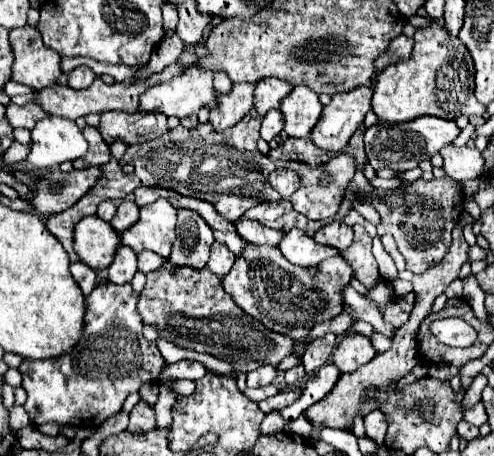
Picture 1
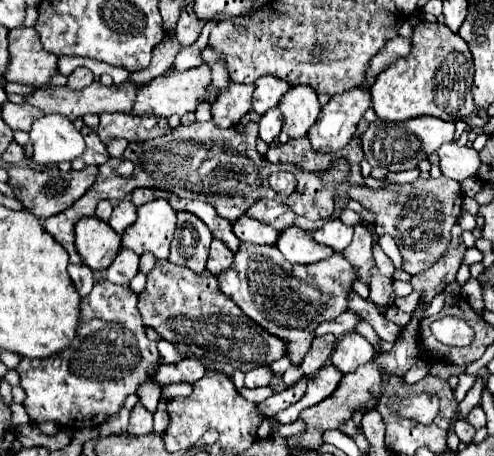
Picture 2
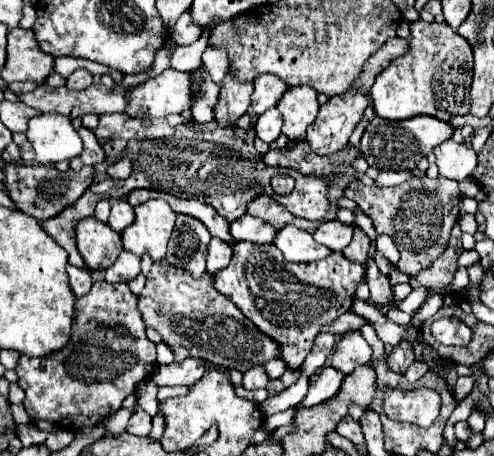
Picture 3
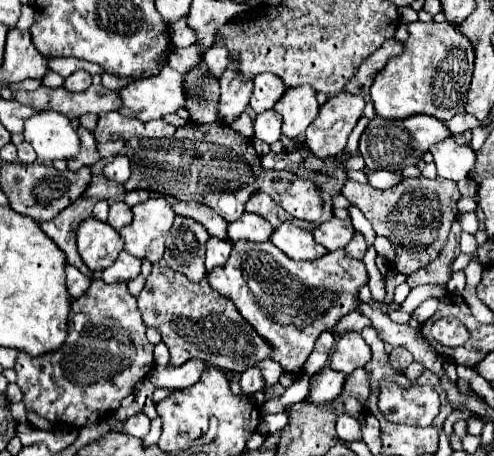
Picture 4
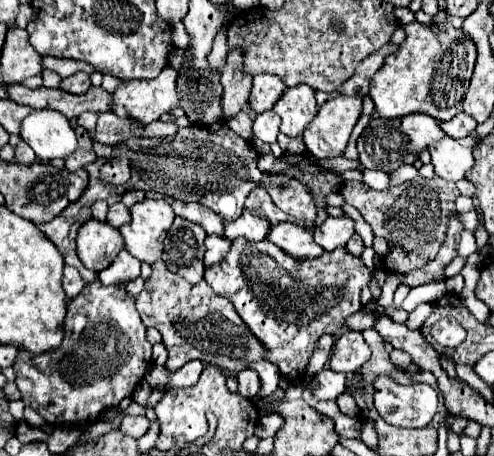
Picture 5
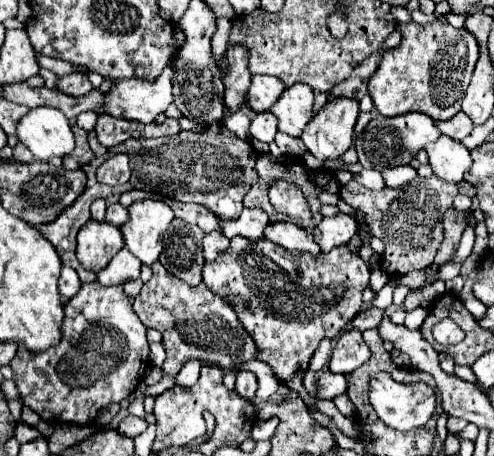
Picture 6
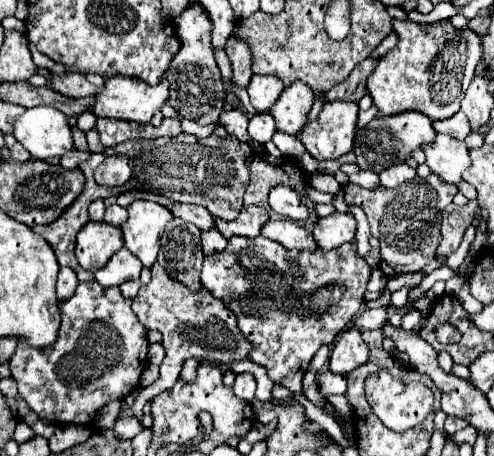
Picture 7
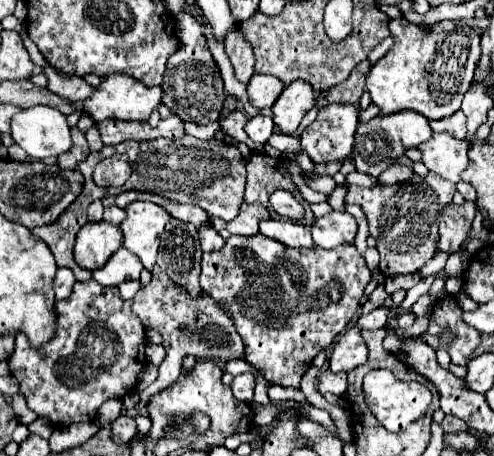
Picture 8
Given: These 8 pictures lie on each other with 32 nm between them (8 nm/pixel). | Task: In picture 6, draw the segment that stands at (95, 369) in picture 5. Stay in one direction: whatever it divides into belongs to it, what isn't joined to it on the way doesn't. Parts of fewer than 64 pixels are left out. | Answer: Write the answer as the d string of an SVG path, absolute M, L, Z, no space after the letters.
M100 282L82 284L80 292L64 304L62 338L56 348L48 352L28 352L24 344L18 344L18 352L10 362L14 382L22 394L26 406L30 406L46 422L68 424L92 424L102 408L112 402L122 402L140 384L146 368L150 366L150 346L146 340L146 328L132 310L132 298L122 292L122 286L102 286Z

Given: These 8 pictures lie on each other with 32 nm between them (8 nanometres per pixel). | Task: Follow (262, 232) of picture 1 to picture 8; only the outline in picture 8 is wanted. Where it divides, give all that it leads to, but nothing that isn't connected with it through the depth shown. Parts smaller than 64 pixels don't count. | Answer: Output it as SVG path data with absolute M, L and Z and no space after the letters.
M244 202L234 220L224 222L220 218L210 218L210 224L222 238L230 238L234 234L254 236L254 234L258 234L258 224L262 220L268 220L268 218L270 218L270 214L268 214L266 206L262 206L258 202L254 202L254 204Z

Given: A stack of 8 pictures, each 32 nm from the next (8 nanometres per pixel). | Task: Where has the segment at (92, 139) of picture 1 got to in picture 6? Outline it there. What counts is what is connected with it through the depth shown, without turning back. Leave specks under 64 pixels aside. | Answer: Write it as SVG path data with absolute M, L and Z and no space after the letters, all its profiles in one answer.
M78 126L74 128L74 138L76 138L76 148L62 160L62 166L66 170L78 170L82 164L90 162L94 156L94 152L88 146L88 134L82 128L78 128Z

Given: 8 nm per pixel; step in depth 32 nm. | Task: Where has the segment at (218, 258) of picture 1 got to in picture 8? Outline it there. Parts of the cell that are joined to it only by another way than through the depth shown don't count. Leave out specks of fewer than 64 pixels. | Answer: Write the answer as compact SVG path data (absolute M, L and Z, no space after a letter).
M204 224L204 228L198 228L198 236L200 236L200 244L204 252L212 252L212 250L220 250L226 242L224 238L208 224Z

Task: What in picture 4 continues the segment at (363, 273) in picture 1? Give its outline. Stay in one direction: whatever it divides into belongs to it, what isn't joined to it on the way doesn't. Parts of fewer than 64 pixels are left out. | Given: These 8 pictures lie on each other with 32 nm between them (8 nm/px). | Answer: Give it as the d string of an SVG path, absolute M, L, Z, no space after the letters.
M354 232L354 236L352 236L352 240L348 242L348 246L346 246L346 252L350 254L350 256L354 256L354 258L362 258L364 256L364 252L366 252L366 242L364 242L364 236L360 234L360 232Z

